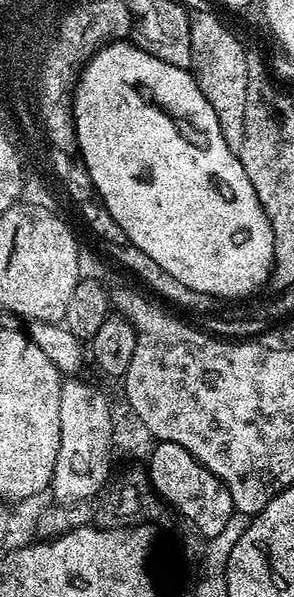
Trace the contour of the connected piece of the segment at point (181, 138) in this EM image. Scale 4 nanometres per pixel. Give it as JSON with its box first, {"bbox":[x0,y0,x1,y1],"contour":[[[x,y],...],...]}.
{"bbox":[72,39,274,299],"contour":[[[124,39],[105,43],[92,54],[87,65],[80,70],[80,79],[72,95],[72,122],[76,128],[78,157],[88,169],[95,196],[113,216],[114,223],[122,227],[127,237],[127,244],[144,251],[154,263],[162,267],[162,271],[168,271],[186,287],[205,292],[215,299],[248,297],[251,293],[258,292],[263,285],[269,284],[274,259],[274,231],[270,231],[270,223],[266,219],[262,203],[258,203],[258,195],[252,185],[249,170],[247,168],[244,170],[243,163],[236,158],[239,156],[228,146],[226,139],[222,139],[218,115],[214,115],[214,107],[206,103],[206,95],[202,95],[195,76],[187,68],[171,66],[170,63],[148,54],[139,45]]]}

